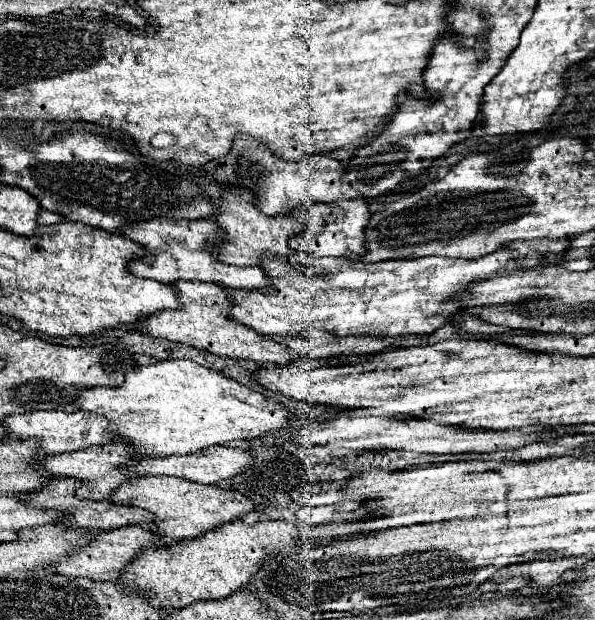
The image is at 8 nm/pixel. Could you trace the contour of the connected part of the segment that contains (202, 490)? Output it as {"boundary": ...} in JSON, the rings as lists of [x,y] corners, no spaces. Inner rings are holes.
{"boundary":[[[141,476],[133,478],[131,482],[119,486],[113,492],[111,502],[117,504],[131,504],[145,508],[157,516],[157,520],[151,524],[151,528],[169,538],[169,540],[181,540],[181,538],[195,538],[203,536],[205,532],[233,522],[247,512],[255,510],[253,500],[247,496],[235,492],[235,490],[223,490],[219,486],[207,486],[207,484],[197,484],[191,480],[181,480],[181,478],[169,478],[169,476]]]}

